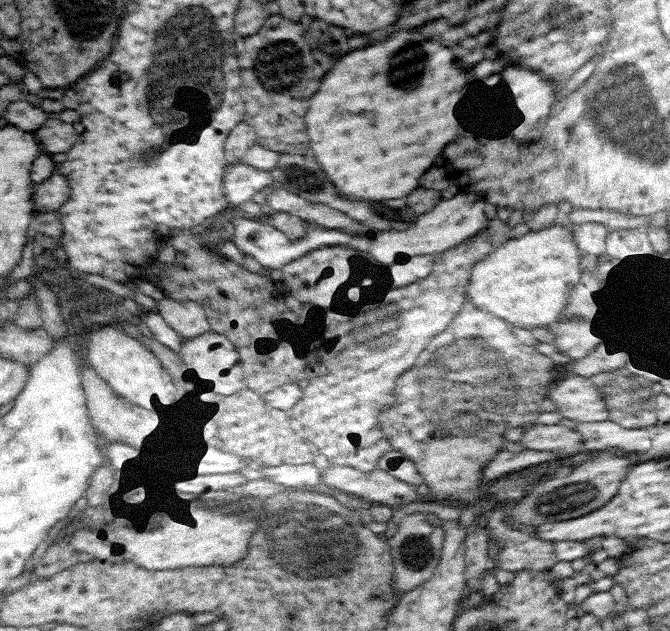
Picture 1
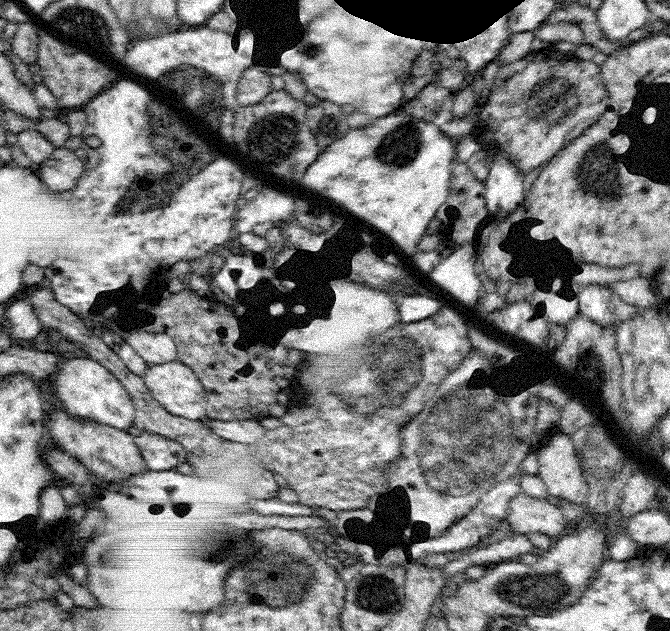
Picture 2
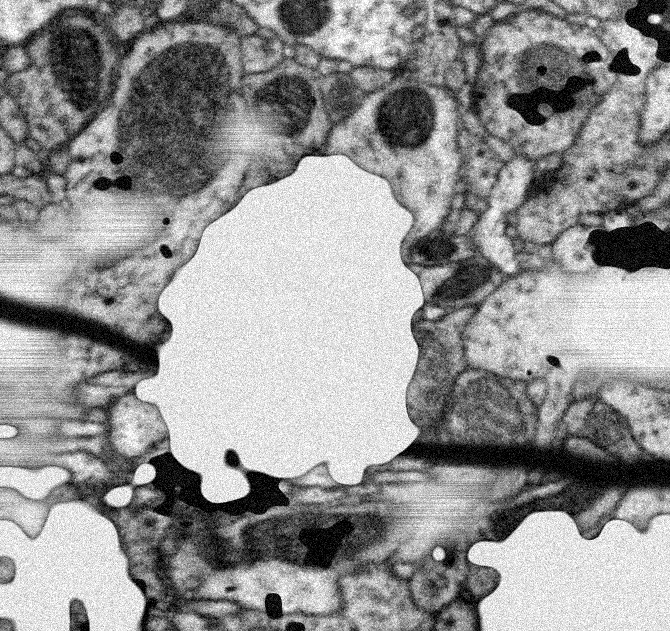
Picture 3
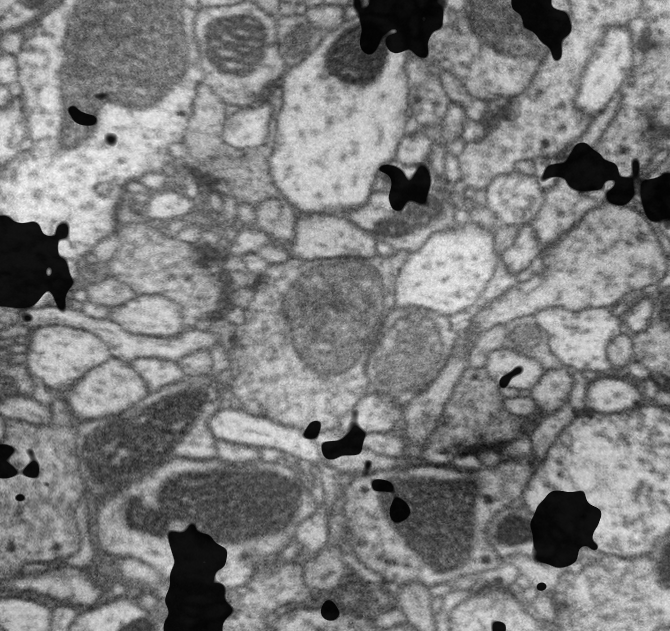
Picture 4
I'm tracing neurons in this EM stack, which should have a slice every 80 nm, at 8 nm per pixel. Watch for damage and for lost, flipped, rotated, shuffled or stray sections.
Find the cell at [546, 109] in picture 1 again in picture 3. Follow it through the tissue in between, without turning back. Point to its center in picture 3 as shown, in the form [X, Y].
[515, 178]

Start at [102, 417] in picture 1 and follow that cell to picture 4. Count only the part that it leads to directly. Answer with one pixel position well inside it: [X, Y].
[115, 386]

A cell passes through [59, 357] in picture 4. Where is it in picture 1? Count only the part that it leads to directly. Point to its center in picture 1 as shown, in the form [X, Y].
[133, 371]

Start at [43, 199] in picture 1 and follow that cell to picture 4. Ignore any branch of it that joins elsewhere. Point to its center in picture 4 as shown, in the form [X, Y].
[2, 136]

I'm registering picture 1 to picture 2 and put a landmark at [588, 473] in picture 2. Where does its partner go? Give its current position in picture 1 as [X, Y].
[612, 404]

